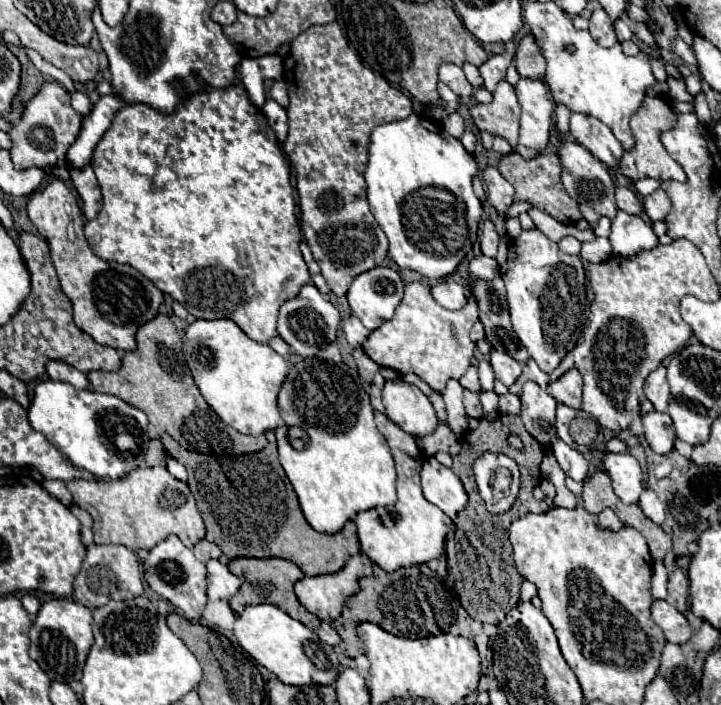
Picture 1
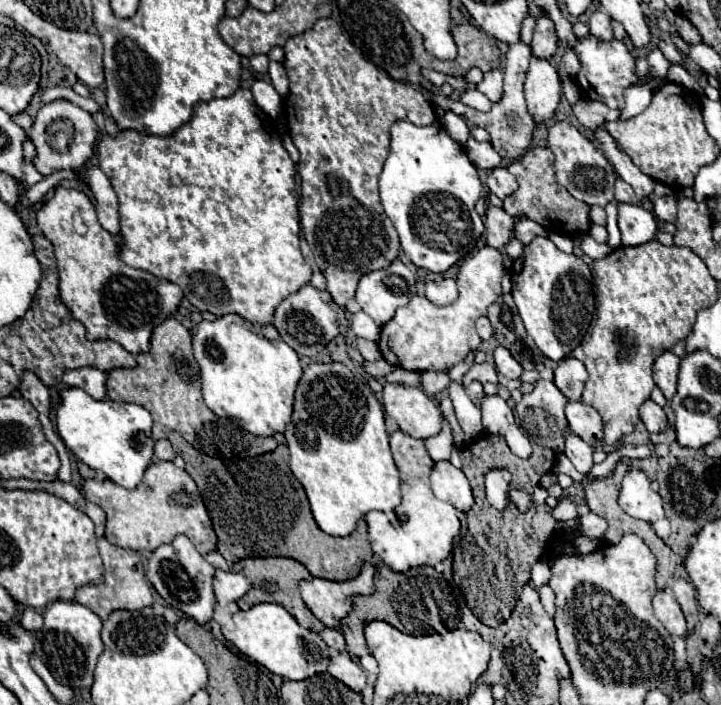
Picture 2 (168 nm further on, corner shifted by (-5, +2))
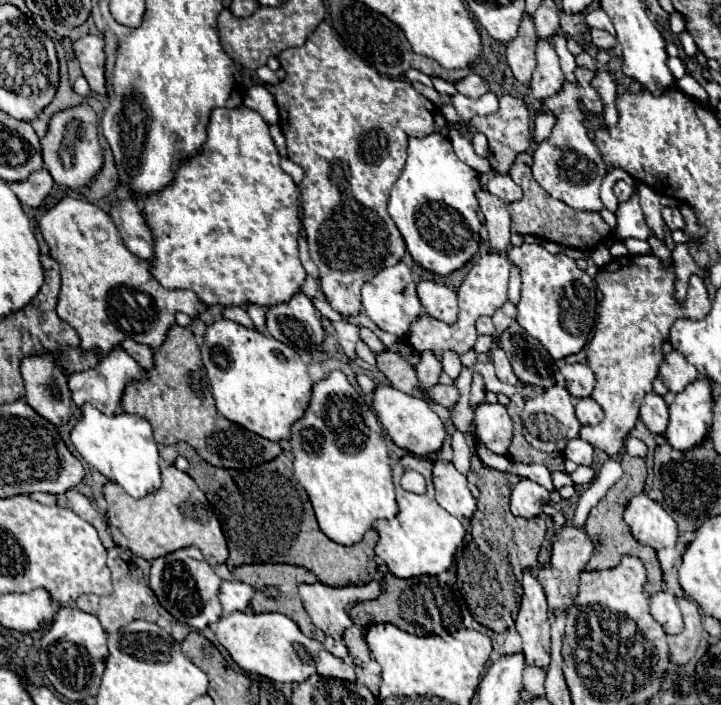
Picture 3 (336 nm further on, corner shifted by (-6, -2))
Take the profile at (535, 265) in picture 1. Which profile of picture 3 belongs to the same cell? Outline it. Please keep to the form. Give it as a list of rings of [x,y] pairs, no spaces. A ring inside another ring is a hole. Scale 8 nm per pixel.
[[[521,244],[507,252],[507,260],[519,266],[523,290],[517,312],[519,326],[537,338],[553,360],[577,354],[595,324],[597,288],[587,272],[579,270],[575,260],[565,254],[549,254],[541,244]]]

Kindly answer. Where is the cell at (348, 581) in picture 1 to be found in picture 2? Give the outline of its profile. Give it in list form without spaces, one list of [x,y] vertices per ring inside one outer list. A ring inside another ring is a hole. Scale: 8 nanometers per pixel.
[[[366,562],[360,570],[360,574],[352,580],[346,580],[346,582],[332,582],[332,580],[324,580],[324,578],[312,578],[310,582],[302,580],[300,582],[300,594],[302,594],[302,600],[306,602],[306,606],[312,610],[312,614],[322,622],[326,624],[328,628],[340,628],[340,620],[350,612],[352,608],[352,600],[354,596],[358,594],[372,594],[374,592],[374,566],[370,562]]]

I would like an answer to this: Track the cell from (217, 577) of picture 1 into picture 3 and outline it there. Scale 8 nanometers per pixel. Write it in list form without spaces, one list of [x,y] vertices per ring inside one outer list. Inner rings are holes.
[[[231,580],[231,582],[223,582],[221,584],[221,592],[219,592],[219,600],[223,604],[223,610],[227,614],[237,612],[237,610],[247,610],[251,598],[253,598],[255,590],[249,584],[243,584],[239,580]]]

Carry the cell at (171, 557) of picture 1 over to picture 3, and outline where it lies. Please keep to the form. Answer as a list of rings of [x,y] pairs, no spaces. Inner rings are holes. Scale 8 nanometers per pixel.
[[[181,548],[173,554],[153,560],[149,586],[155,592],[159,604],[169,614],[173,614],[177,620],[189,624],[195,630],[203,630],[203,628],[215,624],[221,616],[221,602],[217,598],[221,578],[205,562],[203,554],[197,548]]]

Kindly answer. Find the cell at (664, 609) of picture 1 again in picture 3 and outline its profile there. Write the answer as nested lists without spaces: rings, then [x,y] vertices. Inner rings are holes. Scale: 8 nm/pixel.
[[[661,590],[649,598],[649,604],[651,604],[651,616],[663,626],[667,634],[679,634],[683,630],[681,610],[673,594]]]

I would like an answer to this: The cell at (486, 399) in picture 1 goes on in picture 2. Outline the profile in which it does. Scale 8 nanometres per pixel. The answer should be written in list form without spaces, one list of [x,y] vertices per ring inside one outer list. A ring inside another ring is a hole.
[[[486,396],[482,402],[482,424],[484,430],[490,434],[502,434],[510,446],[510,450],[520,458],[530,458],[532,446],[528,442],[528,436],[524,430],[516,424],[512,410],[506,406],[506,402],[496,396]]]

